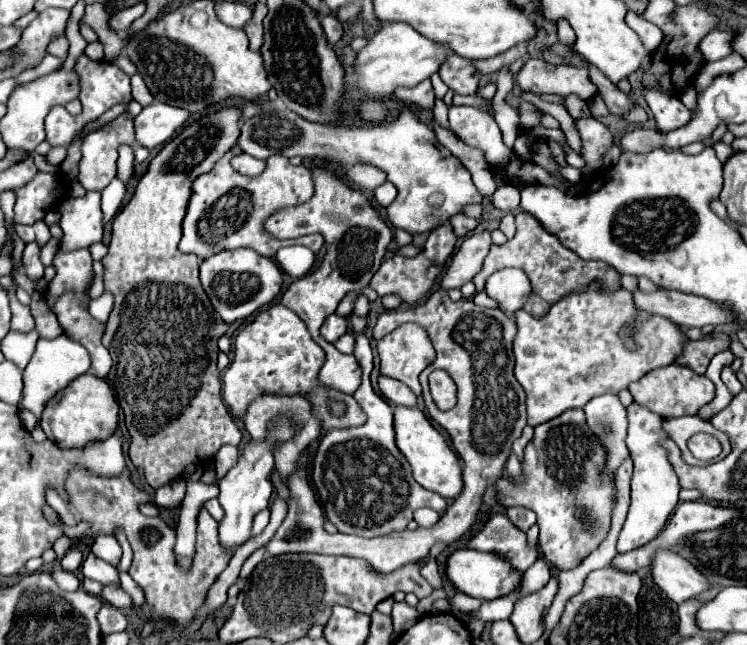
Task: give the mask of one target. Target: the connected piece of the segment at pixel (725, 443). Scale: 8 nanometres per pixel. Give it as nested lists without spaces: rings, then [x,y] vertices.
[[[681,416],[681,418],[665,418],[663,420],[663,430],[669,434],[669,438],[679,446],[681,450],[681,456],[683,460],[689,464],[689,466],[701,466],[701,460],[695,460],[687,448],[687,440],[693,436],[693,434],[699,434],[699,432],[705,432],[705,434],[711,434],[713,438],[719,440],[721,444],[721,456],[725,456],[725,452],[731,452],[731,444],[729,444],[729,438],[715,430],[711,426],[711,422],[705,422],[701,420],[699,416]]]

